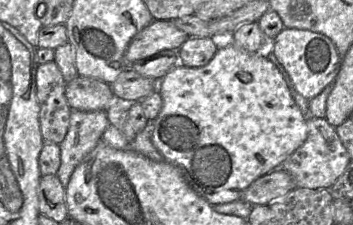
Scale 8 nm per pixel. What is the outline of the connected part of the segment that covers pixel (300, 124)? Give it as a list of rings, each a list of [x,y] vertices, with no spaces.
[[[232,43],[222,49],[218,49],[214,57],[205,66],[186,67],[179,65],[174,67],[158,82],[157,90],[162,97],[163,105],[156,119],[149,121],[152,143],[162,154],[164,160],[178,167],[190,187],[211,205],[231,203],[239,200],[243,191],[253,181],[268,174],[273,169],[281,169],[282,163],[304,144],[308,136],[307,117],[309,115],[302,113],[292,98],[286,81],[277,67],[258,52],[246,52]]]

